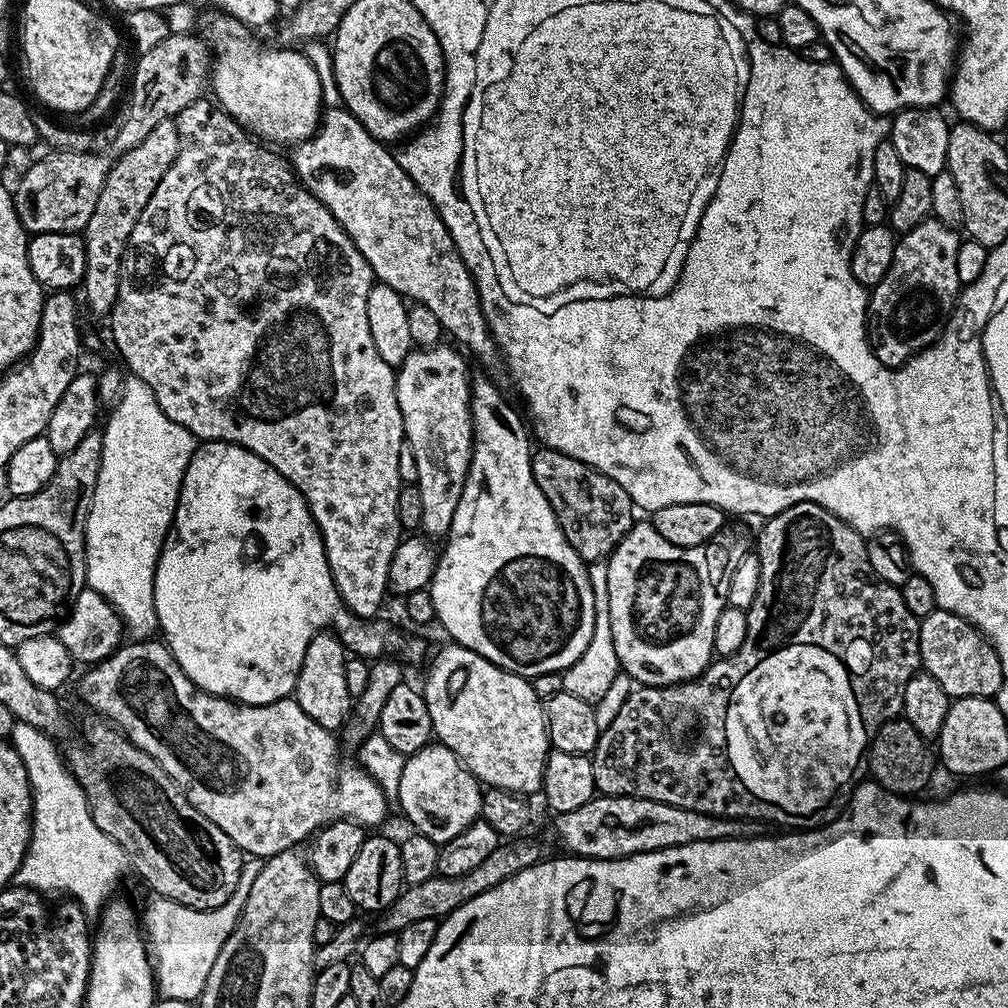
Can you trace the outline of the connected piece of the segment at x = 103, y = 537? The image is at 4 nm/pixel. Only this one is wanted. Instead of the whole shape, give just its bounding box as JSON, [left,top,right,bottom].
[84,375,198,641]

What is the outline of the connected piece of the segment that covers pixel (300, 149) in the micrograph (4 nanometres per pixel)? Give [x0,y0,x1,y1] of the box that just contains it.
[290,108,506,377]

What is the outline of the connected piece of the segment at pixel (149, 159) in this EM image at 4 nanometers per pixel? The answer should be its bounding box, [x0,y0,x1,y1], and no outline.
[82,119,180,321]

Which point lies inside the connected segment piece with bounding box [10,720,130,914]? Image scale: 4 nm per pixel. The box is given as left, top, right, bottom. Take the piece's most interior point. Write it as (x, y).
(67, 853)

